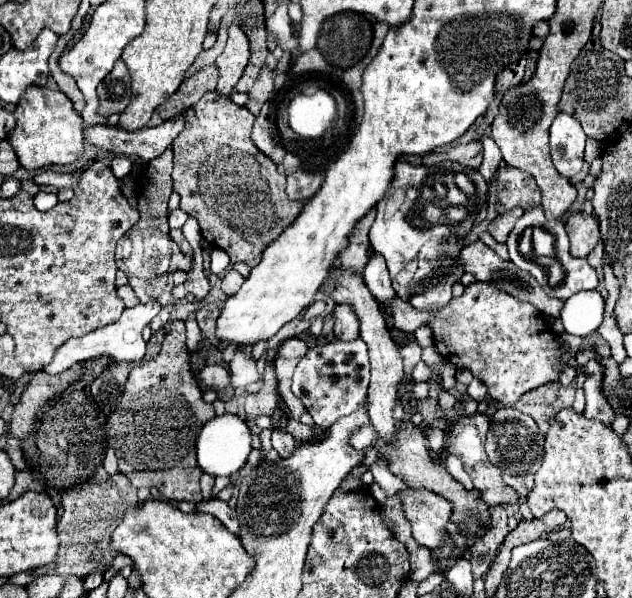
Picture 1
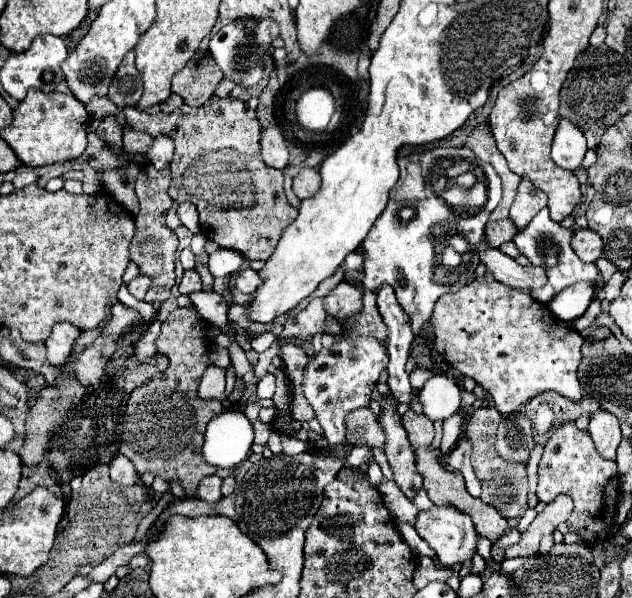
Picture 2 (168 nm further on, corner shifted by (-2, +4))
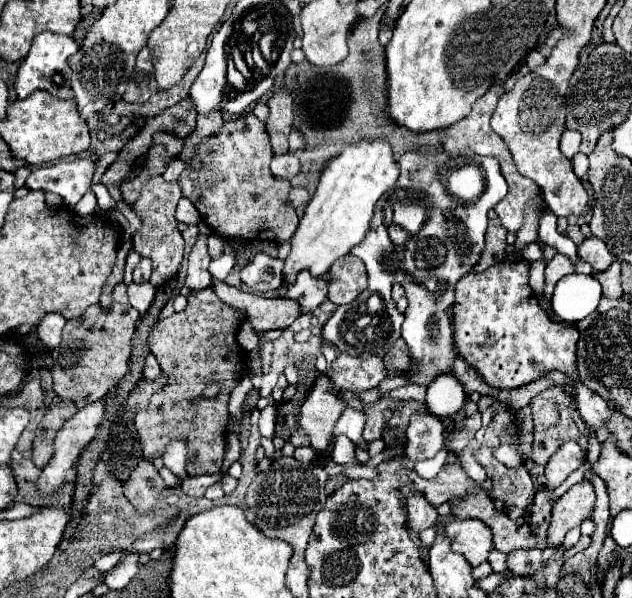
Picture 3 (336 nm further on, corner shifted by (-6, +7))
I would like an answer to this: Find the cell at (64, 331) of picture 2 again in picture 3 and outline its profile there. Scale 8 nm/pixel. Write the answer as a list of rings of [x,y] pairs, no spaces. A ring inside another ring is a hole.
[[[48,313],[40,327],[38,327],[38,335],[40,339],[48,345],[48,347],[58,347],[60,341],[62,341],[62,329],[66,325],[66,319],[58,313]]]

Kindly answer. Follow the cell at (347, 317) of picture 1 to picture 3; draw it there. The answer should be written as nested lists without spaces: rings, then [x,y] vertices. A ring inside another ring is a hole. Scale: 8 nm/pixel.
[[[354,255],[340,257],[330,269],[328,299],[334,305],[352,303],[366,289],[366,267]]]

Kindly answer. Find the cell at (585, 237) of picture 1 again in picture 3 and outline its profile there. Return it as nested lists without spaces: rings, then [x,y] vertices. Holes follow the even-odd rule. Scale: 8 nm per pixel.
[[[586,237],[578,245],[578,255],[584,261],[588,261],[594,267],[594,271],[606,271],[614,261],[614,255],[608,251],[606,243],[600,241],[598,237]]]

